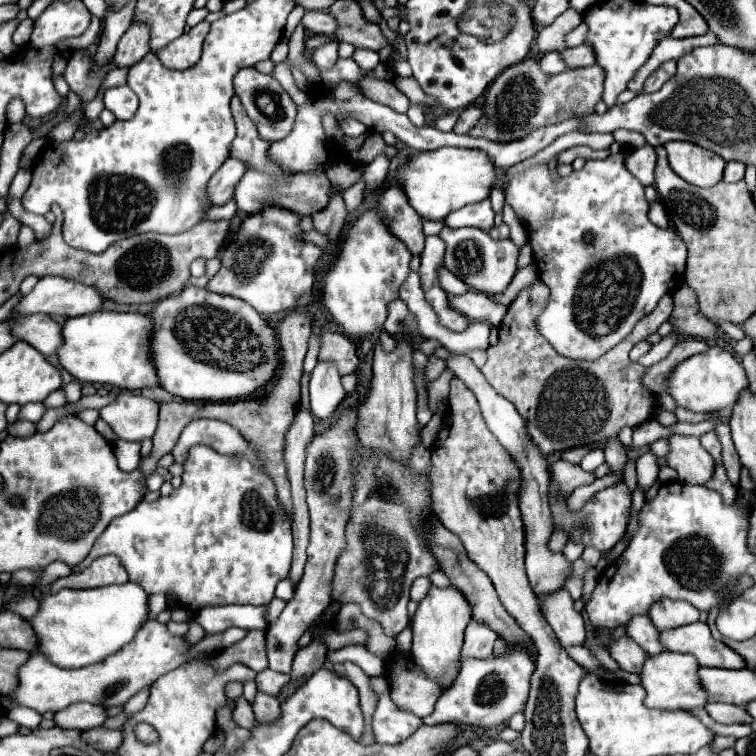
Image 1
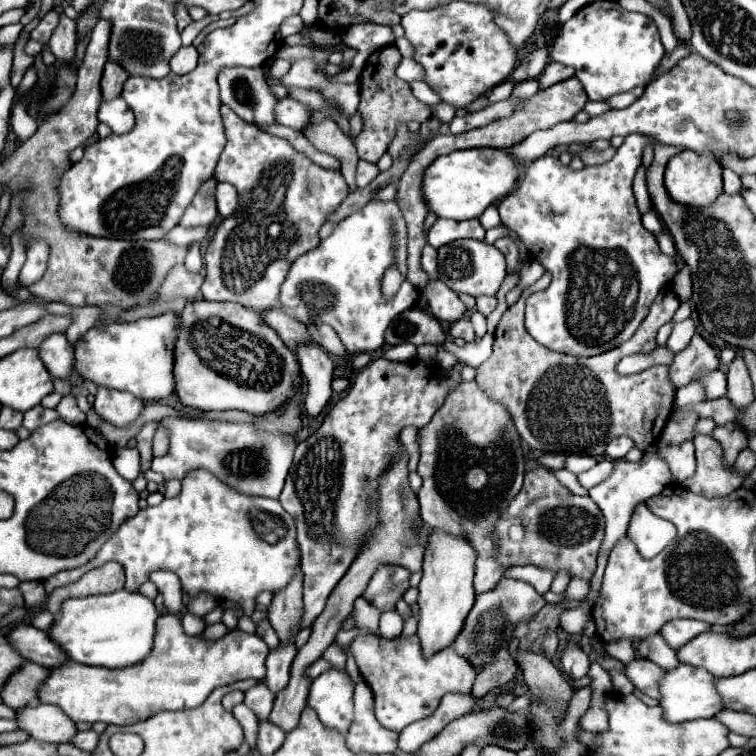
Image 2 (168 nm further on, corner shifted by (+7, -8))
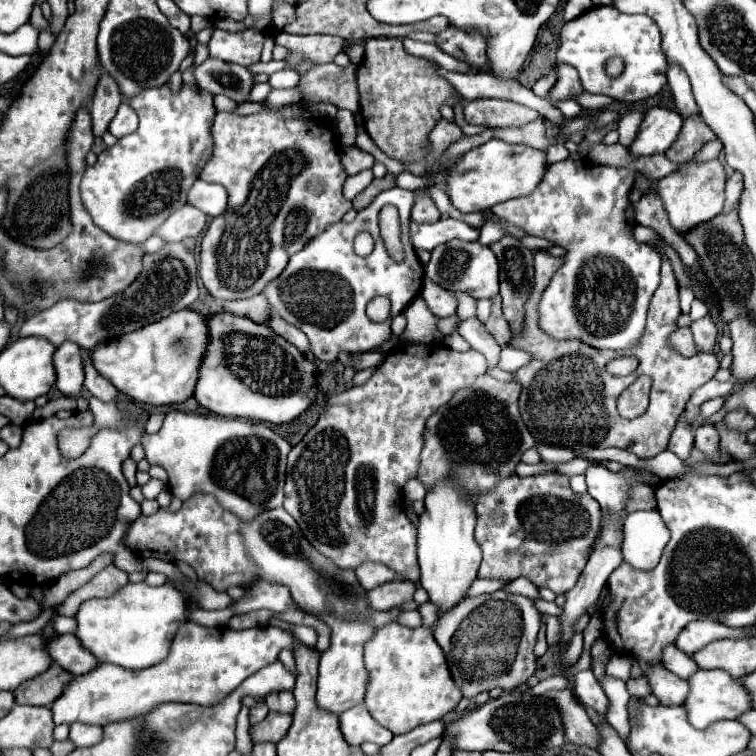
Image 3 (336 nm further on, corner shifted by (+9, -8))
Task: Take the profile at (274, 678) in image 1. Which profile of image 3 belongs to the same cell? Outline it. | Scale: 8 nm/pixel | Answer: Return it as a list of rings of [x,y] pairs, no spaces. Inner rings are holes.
[[[259,700],[251,710],[249,710],[249,722],[251,724],[257,724],[257,722],[261,722],[265,716],[267,716],[267,708],[265,708],[265,702],[263,700]]]

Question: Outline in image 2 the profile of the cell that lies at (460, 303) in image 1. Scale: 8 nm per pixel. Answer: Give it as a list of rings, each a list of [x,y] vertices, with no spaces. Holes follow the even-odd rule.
[[[431,280],[425,288],[423,294],[429,302],[431,314],[441,320],[441,322],[457,322],[465,314],[465,304],[459,300],[459,296],[447,288],[441,280]]]

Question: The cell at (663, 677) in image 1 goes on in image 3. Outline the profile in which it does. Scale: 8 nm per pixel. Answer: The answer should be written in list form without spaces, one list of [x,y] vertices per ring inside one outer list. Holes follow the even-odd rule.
[[[697,670],[687,678],[687,682],[689,694],[683,702],[683,708],[687,710],[689,724],[695,728],[707,728],[717,720],[735,720],[737,716],[741,716],[741,712],[747,712],[751,708],[749,694],[745,692],[745,688],[741,688],[741,682],[731,678],[723,670]]]

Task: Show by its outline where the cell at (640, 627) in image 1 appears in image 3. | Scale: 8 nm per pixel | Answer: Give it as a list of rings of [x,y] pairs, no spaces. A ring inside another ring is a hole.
[[[667,644],[663,648],[661,664],[667,670],[671,670],[673,674],[677,674],[679,678],[689,678],[697,670],[697,664],[693,664],[693,660],[685,652],[681,652],[679,648],[675,648],[673,644]]]

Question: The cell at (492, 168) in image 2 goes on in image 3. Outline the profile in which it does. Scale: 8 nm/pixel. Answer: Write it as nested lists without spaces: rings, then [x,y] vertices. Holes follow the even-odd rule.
[[[491,140],[491,142],[485,142],[483,146],[477,146],[465,152],[459,158],[459,162],[449,168],[445,190],[451,204],[461,214],[489,210],[497,202],[527,196],[541,182],[545,164],[547,164],[545,152],[541,150],[535,150],[529,146],[513,146],[501,140]]]

